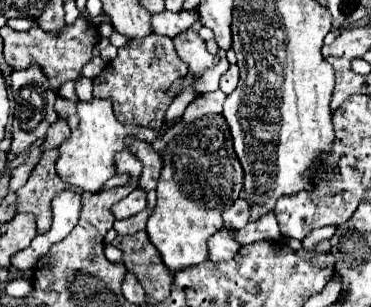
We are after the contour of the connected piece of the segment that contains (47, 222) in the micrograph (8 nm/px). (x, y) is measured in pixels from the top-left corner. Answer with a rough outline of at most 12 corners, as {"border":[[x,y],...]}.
{"border":[[46,151],[18,189],[18,211],[36,217],[38,233],[52,225],[52,199],[78,191],[58,179]]}

